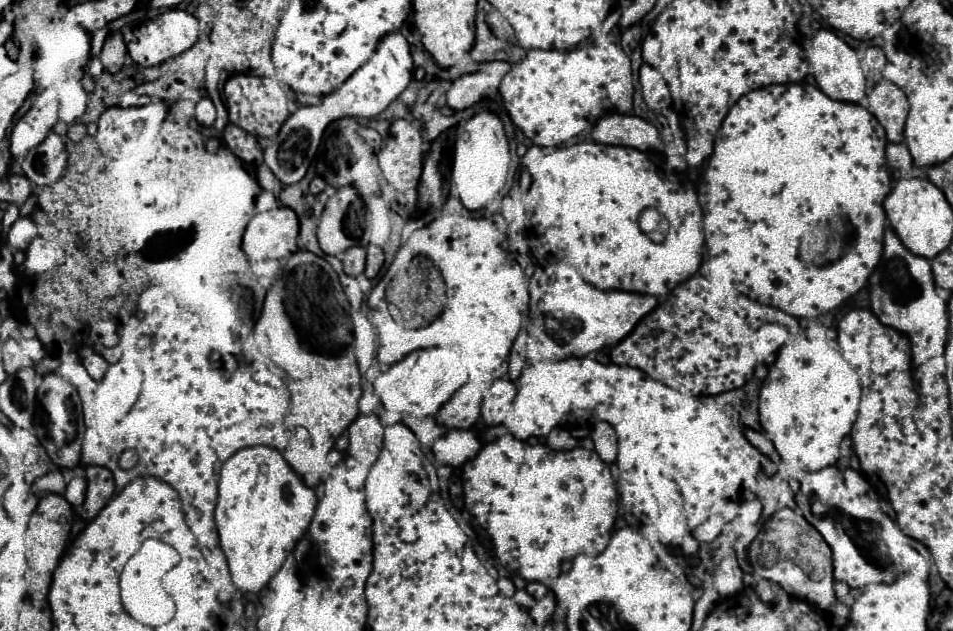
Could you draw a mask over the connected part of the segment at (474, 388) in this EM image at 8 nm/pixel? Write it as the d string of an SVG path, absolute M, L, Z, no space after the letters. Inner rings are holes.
M475 383L463 385L437 413L439 423L457 429L473 429L481 417L483 389Z

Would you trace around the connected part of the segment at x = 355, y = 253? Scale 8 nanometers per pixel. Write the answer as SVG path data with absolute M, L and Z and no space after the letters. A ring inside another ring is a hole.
M351 247L345 255L343 255L343 265L345 265L345 275L349 277L357 277L365 271L365 259L367 253L361 247Z

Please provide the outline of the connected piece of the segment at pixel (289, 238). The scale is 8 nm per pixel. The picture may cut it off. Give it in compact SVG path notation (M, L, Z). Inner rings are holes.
M275 207L253 215L243 235L243 249L251 259L283 259L297 253L301 219L291 207Z

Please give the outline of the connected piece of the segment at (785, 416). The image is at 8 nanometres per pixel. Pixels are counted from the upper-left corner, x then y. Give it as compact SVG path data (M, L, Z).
M801 331L793 337L791 345L785 345L779 351L777 361L769 369L759 393L759 421L765 437L771 441L779 457L779 475L783 479L789 479L797 471L819 471L839 461L839 447L843 437L853 427L859 397L861 383L857 371L843 359L843 355L833 345L829 345L829 341L809 337Z

